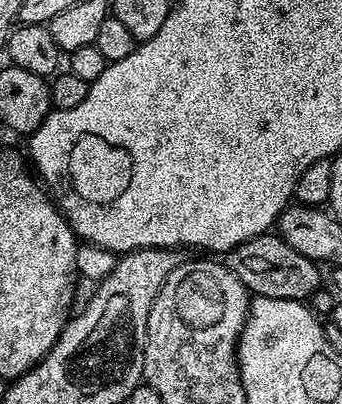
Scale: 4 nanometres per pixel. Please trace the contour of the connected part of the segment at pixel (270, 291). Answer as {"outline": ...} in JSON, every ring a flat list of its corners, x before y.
{"outline":[[274,231,240,243,225,254,224,263,254,297,305,302,323,284,318,274,319,266,300,255,296,247,288,247,288,243]]}

